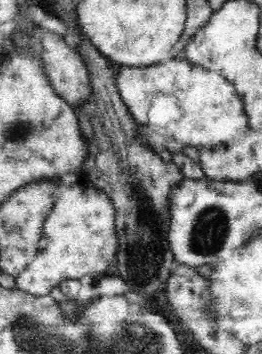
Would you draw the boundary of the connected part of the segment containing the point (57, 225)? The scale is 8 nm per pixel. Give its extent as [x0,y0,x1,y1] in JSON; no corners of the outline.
[16,178,118,296]

